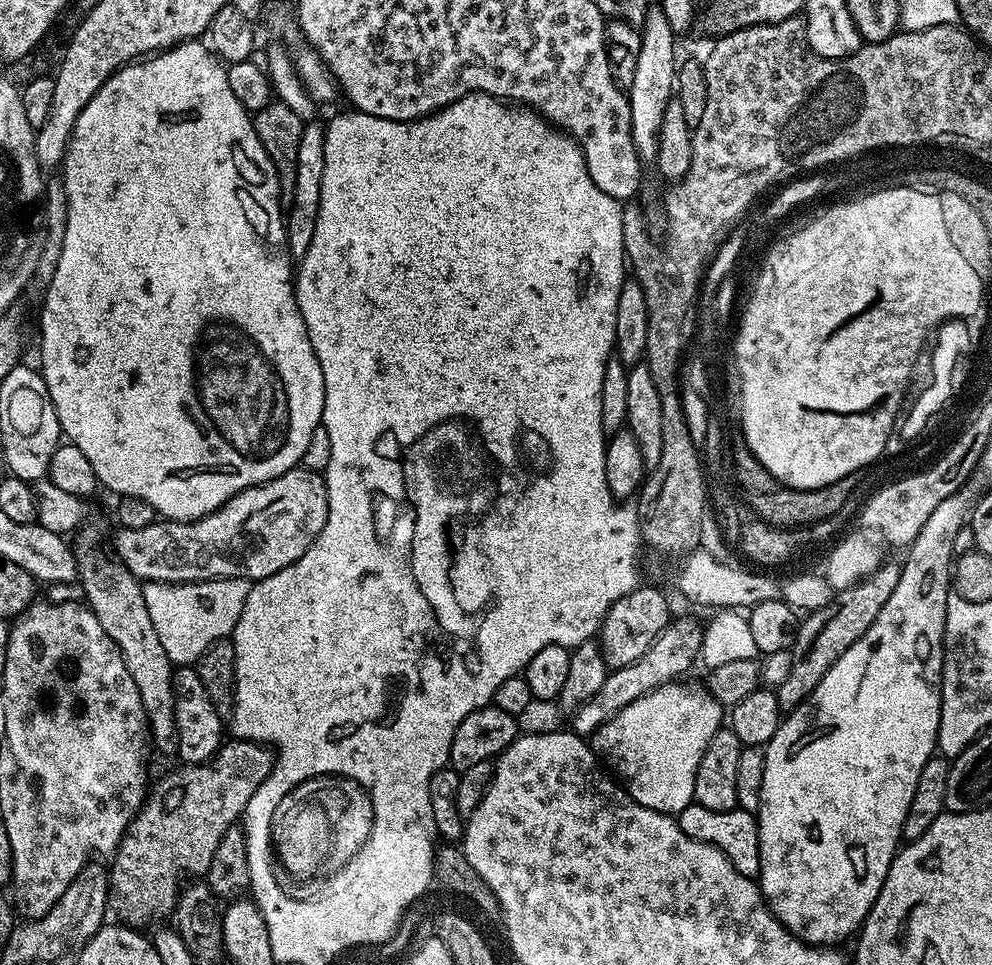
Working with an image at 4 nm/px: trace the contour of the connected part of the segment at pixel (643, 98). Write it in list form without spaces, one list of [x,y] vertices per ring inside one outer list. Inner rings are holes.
[[[658,6],[648,10],[648,17],[642,25],[640,49],[638,50],[638,71],[634,73],[634,82],[626,89],[630,102],[630,124],[634,146],[641,161],[655,161],[658,154],[658,138],[662,118],[666,115],[666,106],[674,99],[676,86],[676,40],[677,37],[670,30],[670,22],[666,22],[666,14]]]

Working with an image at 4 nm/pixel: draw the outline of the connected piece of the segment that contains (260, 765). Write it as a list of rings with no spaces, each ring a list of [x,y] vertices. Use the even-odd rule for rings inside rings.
[[[232,738],[221,743],[216,755],[206,763],[184,764],[177,772],[162,777],[153,788],[151,785],[144,803],[128,823],[124,837],[110,860],[110,904],[116,907],[117,914],[121,916],[117,917],[125,925],[140,930],[145,927],[143,924],[167,921],[164,919],[175,913],[176,900],[182,891],[180,872],[189,872],[192,878],[200,878],[207,873],[210,862],[214,862],[214,850],[218,850],[218,842],[222,842],[222,834],[237,826],[250,798],[254,798],[254,790],[266,782],[275,766],[276,757],[269,745],[259,744],[256,740]]]

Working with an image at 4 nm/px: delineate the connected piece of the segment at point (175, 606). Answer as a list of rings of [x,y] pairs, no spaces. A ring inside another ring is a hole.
[[[242,577],[199,580],[196,584],[145,583],[146,610],[150,613],[150,622],[154,622],[158,642],[162,642],[162,650],[166,650],[166,658],[170,658],[174,666],[192,666],[211,644],[231,637],[238,618],[242,618],[242,606],[246,606],[252,585],[253,581]]]

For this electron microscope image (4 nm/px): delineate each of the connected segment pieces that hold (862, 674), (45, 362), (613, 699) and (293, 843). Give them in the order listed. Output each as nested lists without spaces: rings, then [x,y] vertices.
[[[963,491],[950,494],[950,498],[944,499],[935,510],[930,513],[930,518],[918,530],[918,538],[914,538],[912,544],[907,545],[908,557],[900,564],[900,577],[898,586],[894,586],[894,594],[878,610],[878,618],[826,670],[826,678],[814,686],[812,693],[797,707],[791,709],[781,719],[778,730],[770,742],[763,745],[766,754],[766,774],[762,774],[762,802],[758,813],[758,827],[760,830],[760,875],[758,883],[760,893],[764,901],[768,903],[768,909],[802,942],[817,946],[840,946],[840,943],[849,936],[855,937],[865,918],[870,914],[882,886],[886,882],[886,874],[890,870],[892,860],[902,844],[900,831],[902,822],[906,822],[906,810],[910,810],[910,798],[914,798],[914,786],[918,786],[918,774],[922,774],[922,766],[937,751],[936,735],[940,725],[940,675],[944,665],[944,627],[946,626],[946,602],[952,588],[952,569],[954,567],[954,536],[962,529],[970,516],[970,500],[964,497]]]
[[[199,39],[186,40],[163,49],[147,58],[141,58],[131,64],[124,65],[103,84],[86,102],[86,106],[78,114],[74,122],[72,137],[68,139],[68,149],[64,151],[62,161],[62,179],[64,191],[68,199],[68,213],[66,214],[66,234],[62,247],[61,258],[56,263],[54,278],[43,289],[44,309],[40,312],[40,364],[46,386],[50,390],[50,398],[56,407],[60,431],[66,437],[67,443],[78,446],[86,458],[90,458],[90,466],[94,466],[94,474],[101,485],[104,484],[110,491],[116,492],[117,497],[129,496],[142,498],[142,502],[150,502],[154,506],[157,517],[165,520],[200,520],[218,510],[230,498],[234,498],[240,491],[252,488],[256,484],[270,483],[272,479],[286,474],[291,468],[297,467],[306,454],[306,446],[310,443],[310,434],[321,427],[324,419],[324,379],[322,366],[318,366],[318,358],[314,354],[314,346],[310,346],[310,334],[306,334],[306,322],[302,322],[302,314],[298,310],[296,293],[294,291],[294,261],[288,255],[288,242],[284,239],[284,221],[280,207],[280,183],[276,177],[276,167],[266,154],[262,142],[258,142],[258,134],[252,125],[252,116],[234,98],[234,90],[230,90],[227,67],[207,48],[200,44]]]
[[[690,617],[673,619],[660,631],[658,638],[654,638],[646,654],[642,654],[642,658],[630,662],[630,666],[609,671],[606,682],[602,682],[602,690],[598,690],[594,698],[590,698],[581,708],[571,713],[571,731],[577,736],[591,737],[606,721],[614,718],[614,714],[618,714],[622,706],[630,706],[630,702],[650,694],[655,688],[661,688],[664,684],[679,681],[683,677],[680,675],[691,666],[692,659],[696,660],[701,655],[701,633],[701,625],[696,625]]]
[[[316,776],[313,780],[298,785],[290,795],[282,798],[282,802],[278,802],[278,810],[274,810],[272,819],[274,856],[283,875],[284,872],[288,875],[287,883],[308,884],[319,876],[328,876],[331,872],[338,871],[339,868],[347,869],[372,833],[372,818],[372,799],[368,797],[364,787],[349,776]]]

